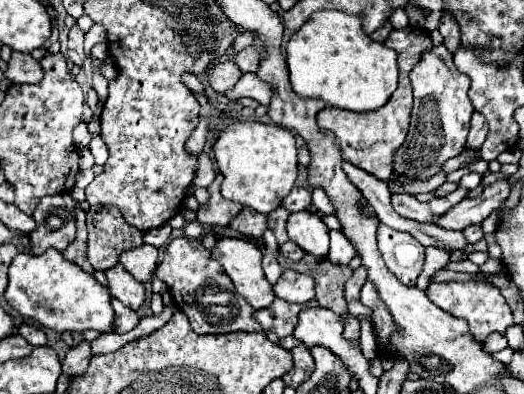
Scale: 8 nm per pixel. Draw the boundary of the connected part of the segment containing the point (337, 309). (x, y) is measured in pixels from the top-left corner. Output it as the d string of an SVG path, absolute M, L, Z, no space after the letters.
M280 255L280 261L282 261L284 269L294 269L294 271L308 273L308 275L314 277L314 281L316 281L316 301L322 307L328 307L338 315L348 313L344 289L342 289L346 279L352 275L352 269L348 265L338 267L338 265L330 263L326 257L312 257L312 255L300 259L298 263Z

